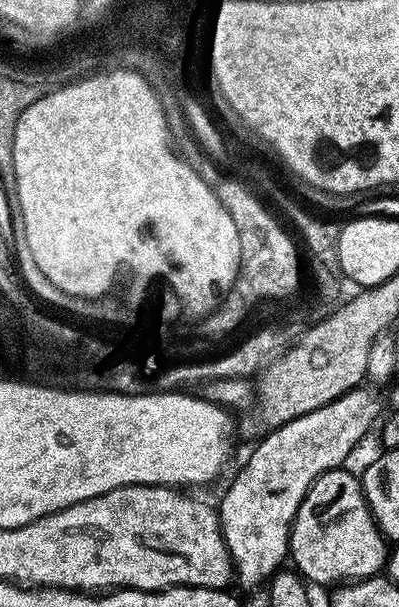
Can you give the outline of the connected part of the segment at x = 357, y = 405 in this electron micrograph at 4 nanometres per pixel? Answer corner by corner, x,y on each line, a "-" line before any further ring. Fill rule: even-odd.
361,385
355,387
353,391
348,391
345,395
340,396
339,399
335,399
332,403
325,404
324,407
316,408
313,411
307,412
305,415
298,416
292,419
290,422
283,424
281,427
276,427
274,430
269,431
268,434
264,435
256,444
256,448
248,455
248,460
244,463
244,468
237,473
232,479
232,484
228,487
228,492
221,497
220,503
218,502
218,514
220,517
220,528
224,534
224,540
226,541
226,549
230,553
234,564
234,579
238,584
241,583
246,590
252,591
259,583
267,584
271,580
272,576
277,571
281,570
282,564
280,563
283,559
289,558
289,539
291,537
292,522
295,519
295,514
298,513
299,506
302,505
303,498
306,497
307,491
314,485
315,479
322,474
323,471
334,471
344,467
346,457
350,453
350,449
357,447
362,440
369,434
368,431
372,426
377,423
381,418
380,415
380,399
372,391
367,391
367,386

